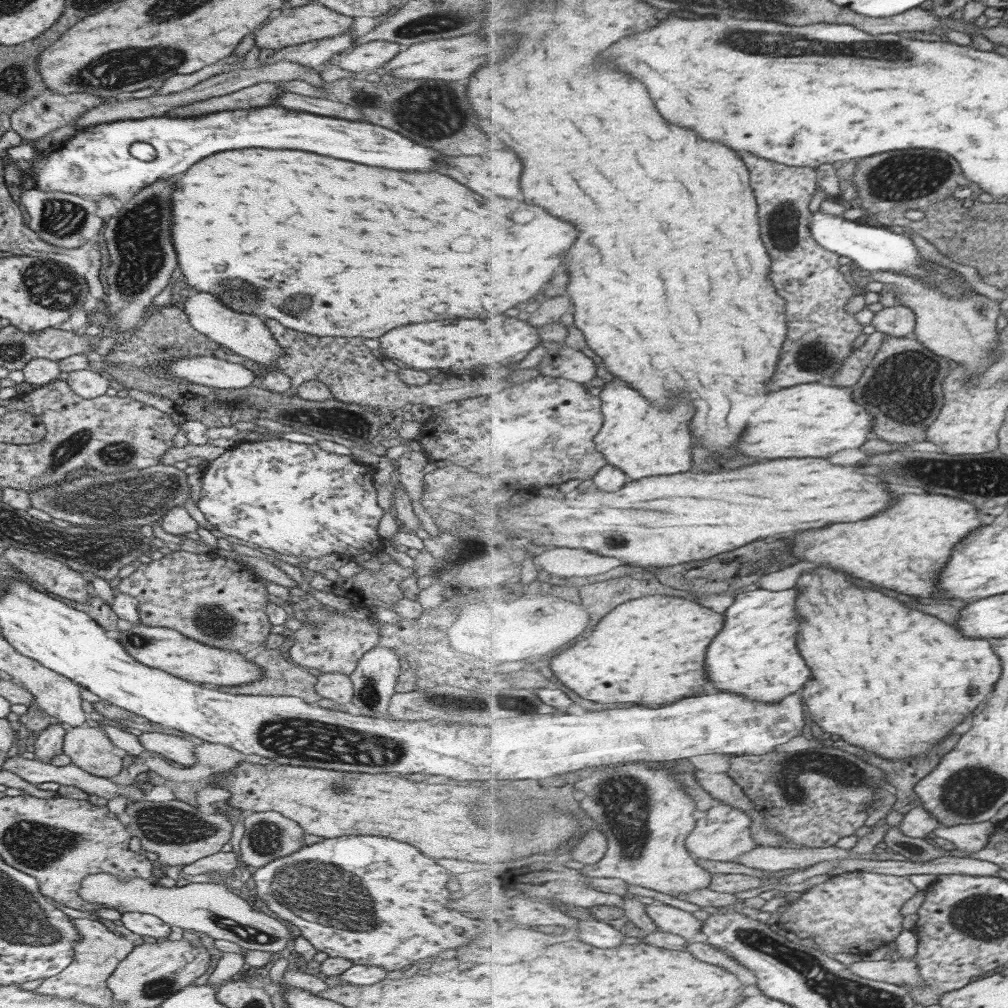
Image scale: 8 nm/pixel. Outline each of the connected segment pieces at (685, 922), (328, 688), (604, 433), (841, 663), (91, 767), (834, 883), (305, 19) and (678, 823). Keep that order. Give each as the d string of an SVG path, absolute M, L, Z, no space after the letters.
M654 902L645 908L646 914L659 929L692 939L703 931L704 922L687 912L673 906Z
M323 672L316 677L314 691L320 698L327 698L337 704L348 705L353 696L350 675L340 672Z
M619 377L602 388L599 396L606 422L594 440L598 445L601 462L621 468L633 481L691 470L693 438L689 424L695 416L695 406L689 402L689 396L683 396L683 400L671 410L663 410L653 406L651 400L619 380Z
M823 566L823 568L813 570L813 574L805 574L801 578L799 586L803 586L803 594L799 596L799 612L801 612L801 618L803 618L801 634L799 634L799 638L801 638L799 650L803 652L803 658L807 660L807 664L811 664L811 670L815 672L815 680L811 680L811 684L807 684L803 688L802 696L805 696L805 703L808 705L810 712L813 712L813 724L817 722L825 732L833 732L833 734L843 736L845 741L853 746L861 746L861 748L865 748L873 754L891 760L905 760L909 756L919 756L923 752L927 754L937 744L941 744L951 730L955 730L959 724L963 724L965 718L978 713L989 696L993 694L994 687L1002 679L1002 657L994 651L989 639L970 638L962 633L962 629L955 625L945 624L937 616L925 614L921 610L907 608L899 600L885 596L877 590L855 586L847 580L845 572L829 570L829 568Z
M99 727L64 731L62 755L87 774L110 779L123 771L121 753Z
M861 871L847 872L831 877L825 883L815 885L799 895L795 904L784 907L778 926L793 932L801 940L811 939L817 945L817 949L829 956L839 953L868 955L873 950L881 949L882 946L894 942L901 934L906 917L901 914L901 908L917 892L919 892L919 888L905 876Z
M315 2L298 7L289 7L288 9L282 9L277 17L268 21L263 27L253 33L254 46L259 49L272 48L276 51L280 48L303 44L311 40L331 38L332 36L343 34L344 30L348 30L349 26L351 26L351 22L353 22L352 17L339 14Z
M643 764L603 766L577 782L577 790L587 796L581 800L585 812L599 824L609 846L601 862L587 865L583 874L597 878L617 878L671 896L707 889L713 874L695 862L687 850L687 838L695 828L697 809L675 776L676 769L659 769Z

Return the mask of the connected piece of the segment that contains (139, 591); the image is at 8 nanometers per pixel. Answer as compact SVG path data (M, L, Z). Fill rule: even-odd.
M194 531L191 538L183 537L176 552L170 551L159 560L149 563L137 562L131 574L113 582L112 590L135 598L141 625L170 628L201 644L231 652L244 653L257 646L264 646L265 637L272 626L265 614L268 602L264 581L250 570L243 570L239 562L223 558L221 552L223 550L215 546L215 540L209 534L200 538Z

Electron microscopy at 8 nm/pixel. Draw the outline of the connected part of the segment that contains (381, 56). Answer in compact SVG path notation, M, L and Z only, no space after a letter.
M369 41L337 57L337 65L343 70L354 72L358 77L371 73L391 60L402 47L387 41Z

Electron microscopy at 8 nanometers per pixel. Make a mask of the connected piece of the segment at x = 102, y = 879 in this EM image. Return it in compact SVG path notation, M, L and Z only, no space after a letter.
M91 874L81 880L78 895L85 902L103 904L119 913L152 914L169 926L178 926L194 934L203 933L213 941L225 940L241 949L278 953L287 946L289 940L297 938L291 936L291 930L281 922L265 914L251 897L242 896L225 885L215 883L189 883L167 888L157 884L155 879L129 878L127 882L119 882L117 876L111 874Z

